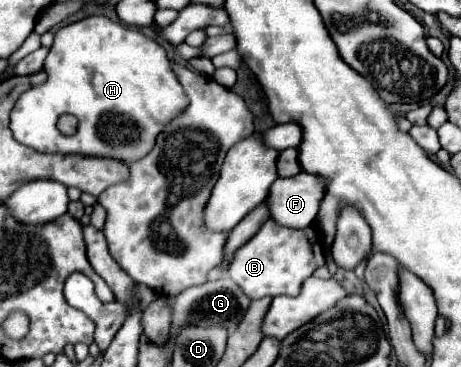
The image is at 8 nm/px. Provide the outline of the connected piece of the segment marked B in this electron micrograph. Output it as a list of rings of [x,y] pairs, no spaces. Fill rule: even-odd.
[[[265,221],[263,227],[257,231],[255,237],[251,237],[241,249],[235,251],[229,271],[227,275],[241,287],[241,291],[249,297],[249,299],[261,299],[265,295],[269,297],[277,297],[277,295],[297,295],[301,283],[313,275],[313,271],[317,267],[323,265],[323,255],[321,255],[321,233],[315,225],[307,227],[307,229],[285,229],[279,227],[275,221]],[[275,263],[283,263],[283,267],[275,267]]]

